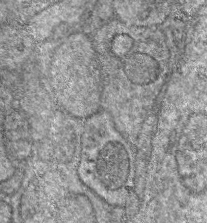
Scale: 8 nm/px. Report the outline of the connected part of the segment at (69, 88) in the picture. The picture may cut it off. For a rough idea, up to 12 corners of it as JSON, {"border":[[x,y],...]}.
{"border":[[68,36],[48,77],[56,103],[84,120],[101,110],[90,36]]}

